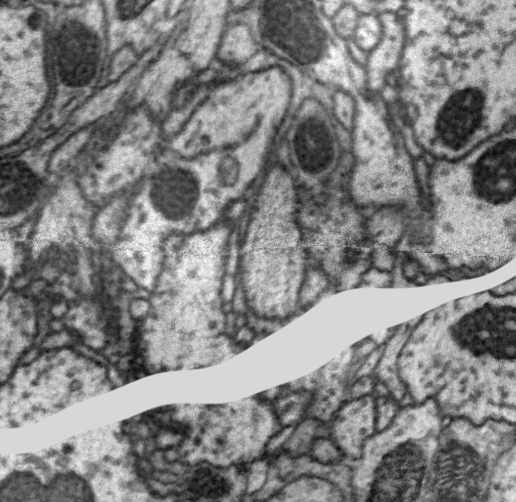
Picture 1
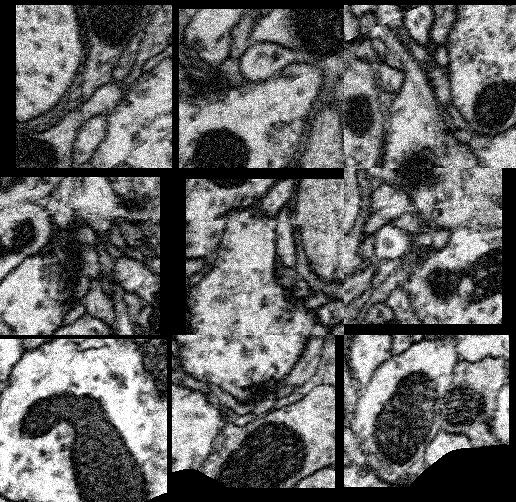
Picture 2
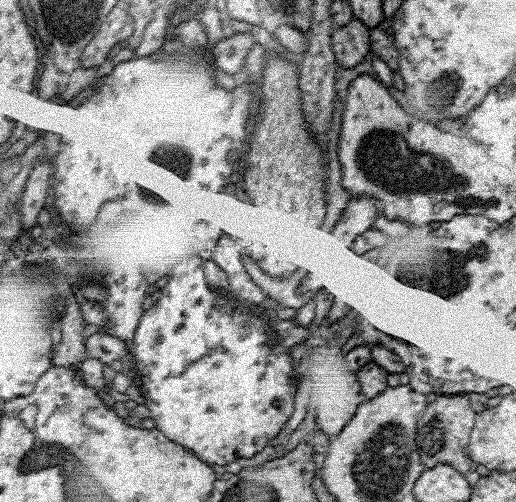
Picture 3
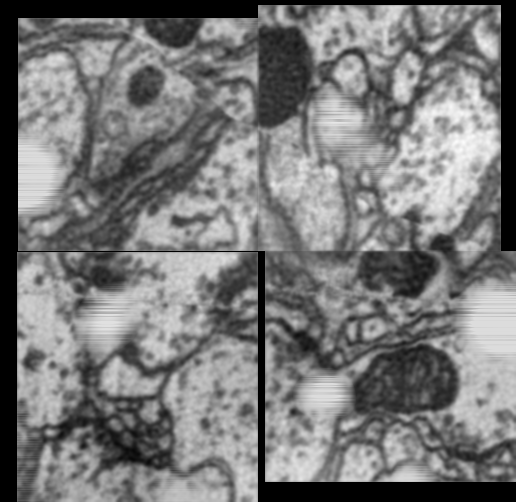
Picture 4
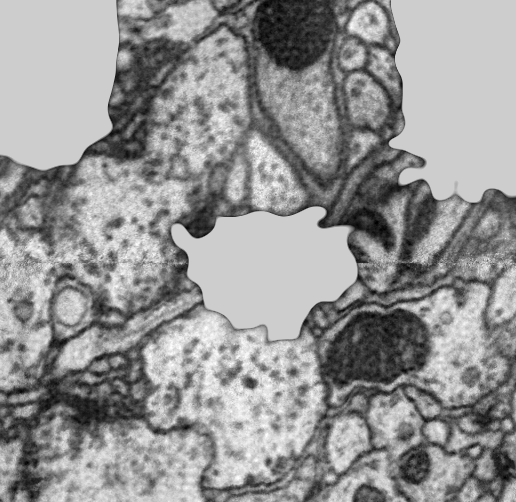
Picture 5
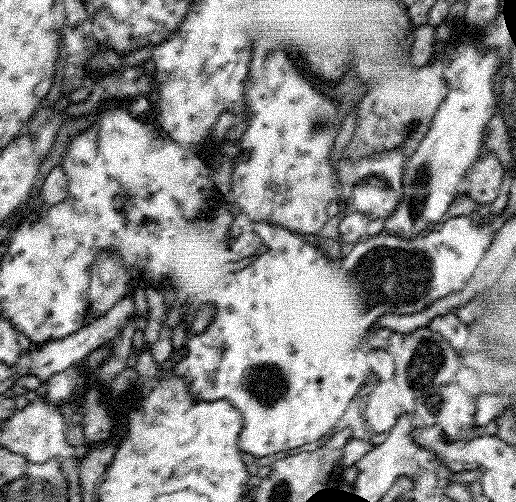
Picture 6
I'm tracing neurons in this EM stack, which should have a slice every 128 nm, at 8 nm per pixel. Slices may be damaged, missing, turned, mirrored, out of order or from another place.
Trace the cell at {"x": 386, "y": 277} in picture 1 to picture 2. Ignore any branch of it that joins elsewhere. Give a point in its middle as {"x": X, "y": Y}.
{"x": 391, "y": 243}

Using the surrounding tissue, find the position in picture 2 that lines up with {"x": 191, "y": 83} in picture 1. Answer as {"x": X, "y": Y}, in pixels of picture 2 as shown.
{"x": 218, "y": 67}

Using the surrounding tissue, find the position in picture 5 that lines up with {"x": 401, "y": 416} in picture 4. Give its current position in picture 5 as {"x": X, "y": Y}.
{"x": 387, "y": 381}

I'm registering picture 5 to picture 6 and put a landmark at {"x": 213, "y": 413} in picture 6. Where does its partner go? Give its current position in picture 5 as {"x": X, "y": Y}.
{"x": 171, "y": 449}

